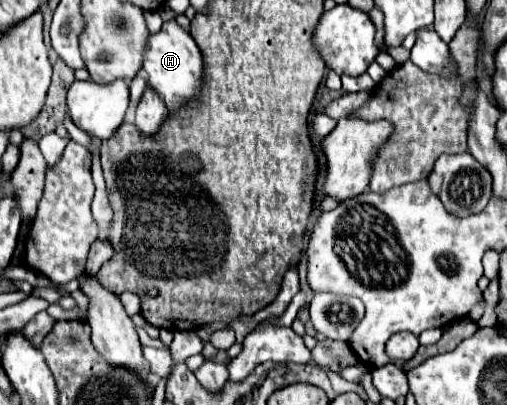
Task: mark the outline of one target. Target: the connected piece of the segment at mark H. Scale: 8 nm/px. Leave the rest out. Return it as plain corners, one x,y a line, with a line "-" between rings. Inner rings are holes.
166,21
158,33
148,37
142,69
148,73
148,85
162,95
170,111
178,111
180,105
190,97
196,97
202,87
202,53
192,35
184,31
176,21

